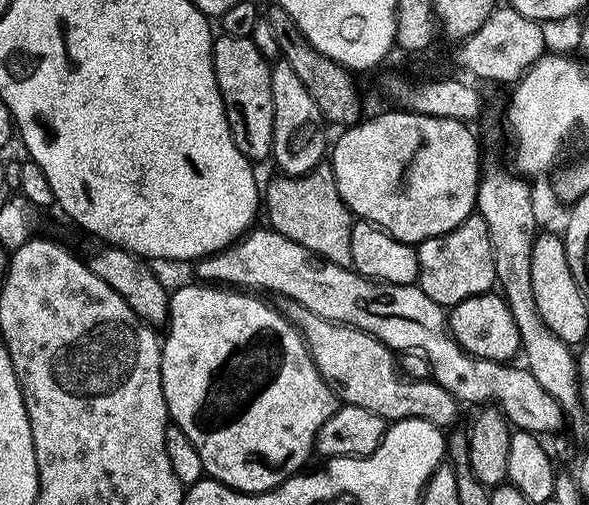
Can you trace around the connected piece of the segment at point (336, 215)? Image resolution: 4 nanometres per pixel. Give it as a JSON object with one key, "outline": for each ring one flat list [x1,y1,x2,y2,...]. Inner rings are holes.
{"outline":[[321,166,299,178,280,178,266,188,266,216,271,231,280,232,286,238,298,242,298,246,306,246,314,254,326,258,343,268,352,268,352,226,354,215,343,201,339,193,338,182,331,167]]}

